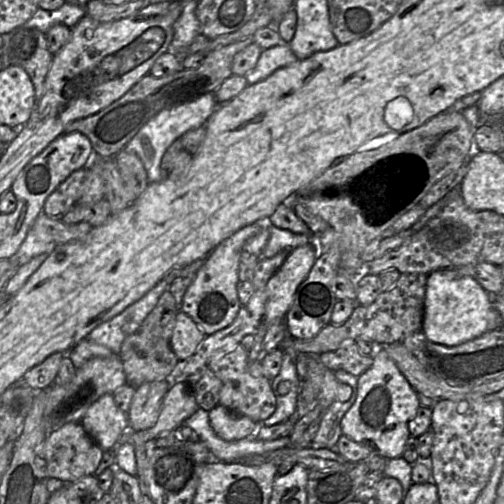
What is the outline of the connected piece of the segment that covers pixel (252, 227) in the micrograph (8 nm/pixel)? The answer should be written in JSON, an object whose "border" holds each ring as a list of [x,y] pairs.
{"border":[[[261,219],[249,224],[219,243],[207,256],[203,266],[197,271],[187,288],[180,307],[208,336],[229,326],[241,307],[238,299],[237,284],[239,282],[240,256],[244,243],[256,235],[262,228],[269,226],[268,219]]]}

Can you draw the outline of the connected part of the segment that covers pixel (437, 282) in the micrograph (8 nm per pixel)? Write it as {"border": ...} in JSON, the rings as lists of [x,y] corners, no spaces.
{"border":[[[439,269],[427,275],[422,332],[434,343],[457,346],[482,334],[500,329],[502,319],[489,299],[489,293],[471,276],[462,275],[457,269]]]}

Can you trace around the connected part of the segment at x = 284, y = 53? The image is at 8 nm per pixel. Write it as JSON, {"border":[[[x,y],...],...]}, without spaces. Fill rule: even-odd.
{"border":[[[281,43],[263,49],[255,68],[244,77],[248,84],[255,84],[266,79],[277,69],[287,67],[296,61],[298,58],[291,51],[288,43]]]}

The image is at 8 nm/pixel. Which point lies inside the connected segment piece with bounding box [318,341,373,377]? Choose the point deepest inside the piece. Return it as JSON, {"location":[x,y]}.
{"location":[347,357]}

